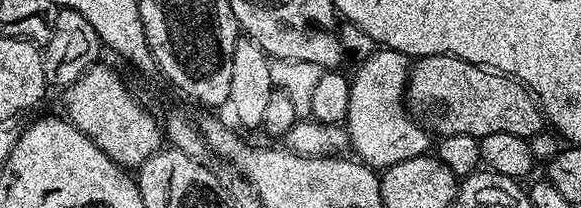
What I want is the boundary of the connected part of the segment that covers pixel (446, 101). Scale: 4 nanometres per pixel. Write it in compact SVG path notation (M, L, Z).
M452 54L414 59L407 76L405 105L424 130L444 138L473 136L480 139L493 132L509 132L529 140L545 128L543 111L523 83Z

